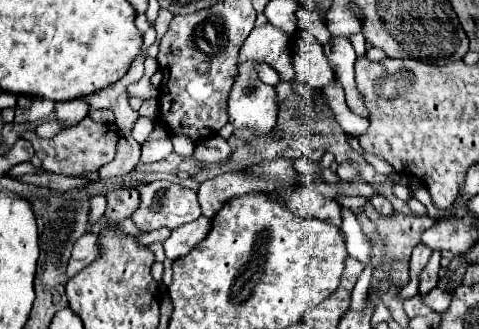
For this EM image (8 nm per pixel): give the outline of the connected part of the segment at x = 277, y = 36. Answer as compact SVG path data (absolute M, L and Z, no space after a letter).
M267 22L259 28L253 28L251 36L245 40L245 44L241 48L239 62L245 62L245 60L265 62L279 72L281 82L291 80L295 76L291 42L293 42L291 34L287 34L285 30L275 28L271 22Z

